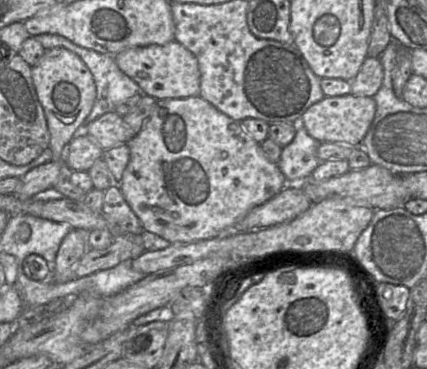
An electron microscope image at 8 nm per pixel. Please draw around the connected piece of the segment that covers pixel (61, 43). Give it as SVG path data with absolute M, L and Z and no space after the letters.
M45 33L34 37L45 49L63 47L74 52L82 59L92 73L96 85L96 100L90 114L85 120L85 125L95 121L106 113L113 112L117 106L124 103L135 94L141 92L139 85L119 69L113 55L102 54L94 50L78 46L67 38L57 34Z

